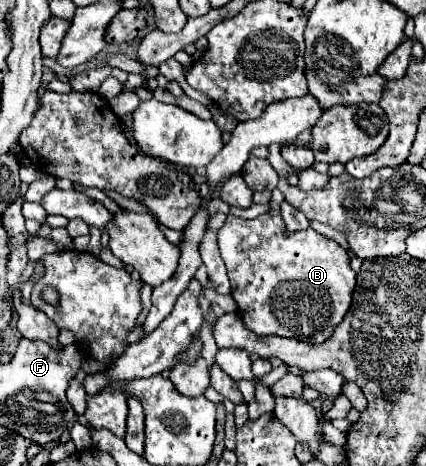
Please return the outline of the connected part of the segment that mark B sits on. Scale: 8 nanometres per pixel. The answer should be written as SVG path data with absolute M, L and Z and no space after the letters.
M266 212L254 220L228 214L218 234L218 246L240 318L254 334L276 334L322 344L346 316L356 272L350 268L348 252L336 240L326 238L314 228L288 236L282 216Z

